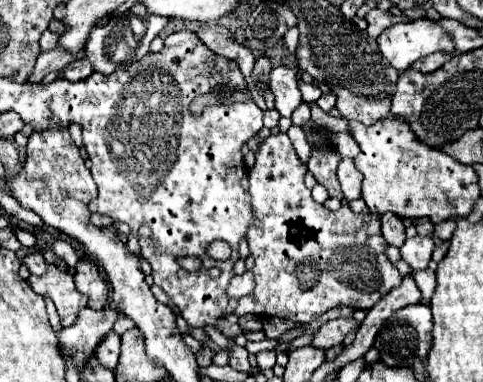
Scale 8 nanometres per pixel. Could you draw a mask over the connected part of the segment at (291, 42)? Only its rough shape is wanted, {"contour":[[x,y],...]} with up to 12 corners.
{"contour":[[290,28],[283,41],[291,54],[296,51],[299,30]]}

